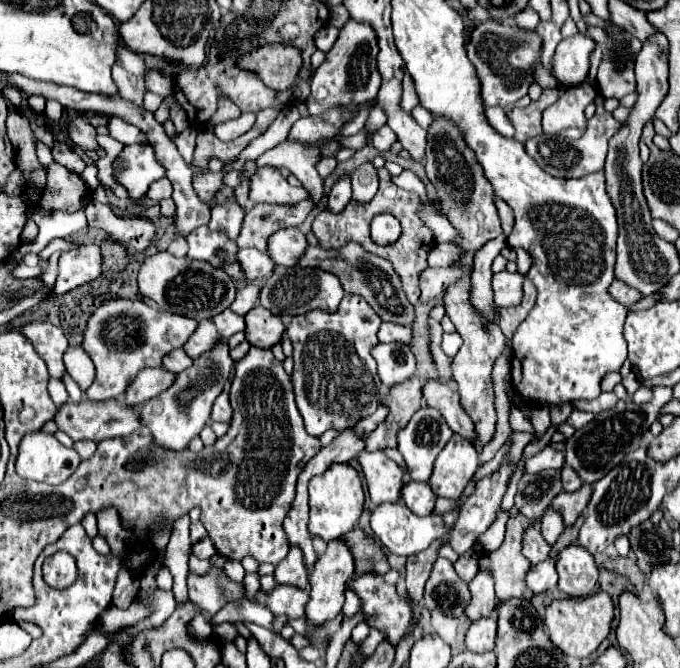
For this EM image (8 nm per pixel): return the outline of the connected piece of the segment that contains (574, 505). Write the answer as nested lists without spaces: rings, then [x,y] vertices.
[[[582,486],[576,492],[560,492],[552,502],[550,508],[554,508],[556,512],[562,514],[562,520],[566,526],[574,524],[574,520],[580,516],[580,512],[586,508],[588,500],[592,494],[592,486]]]

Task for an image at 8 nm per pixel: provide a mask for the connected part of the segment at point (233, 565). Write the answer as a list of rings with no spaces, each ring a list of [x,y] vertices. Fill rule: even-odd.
[[[226,560],[226,566],[224,566],[224,572],[226,576],[232,580],[232,582],[242,582],[244,580],[244,568],[240,562],[234,562],[234,560]]]

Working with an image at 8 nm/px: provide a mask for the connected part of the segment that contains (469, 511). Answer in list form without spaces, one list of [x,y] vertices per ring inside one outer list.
[[[504,460],[494,474],[486,476],[476,484],[476,492],[462,506],[458,522],[450,532],[450,546],[458,554],[468,552],[474,546],[476,536],[482,534],[494,522],[512,474],[514,464]]]

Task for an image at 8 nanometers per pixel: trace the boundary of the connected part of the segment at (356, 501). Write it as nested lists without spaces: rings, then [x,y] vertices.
[[[330,464],[328,470],[310,480],[310,520],[308,530],[326,542],[350,532],[362,514],[364,490],[360,474],[350,464]]]

